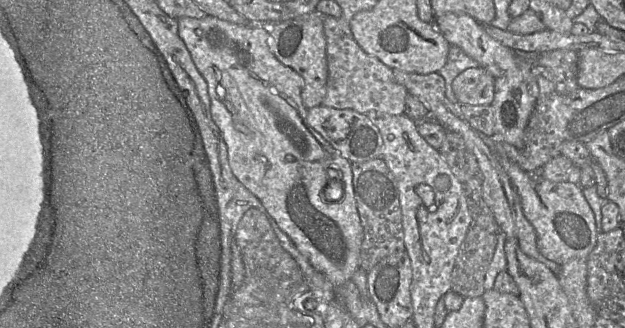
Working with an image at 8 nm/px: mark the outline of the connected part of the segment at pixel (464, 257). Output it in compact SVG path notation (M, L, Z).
M473 224L462 242L451 275L451 290L468 297L482 297L484 282L494 256L497 234Z

